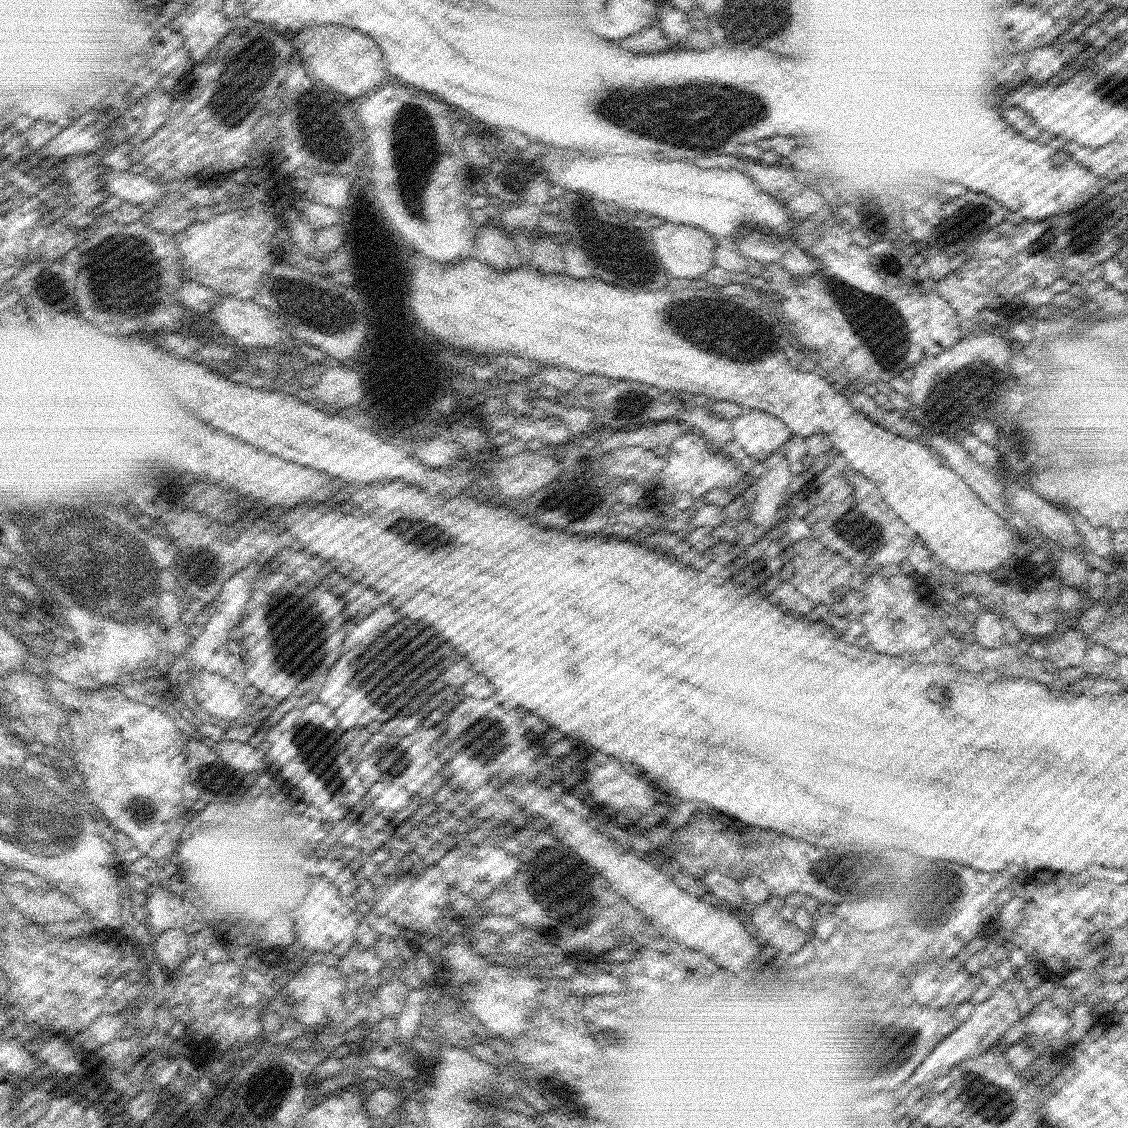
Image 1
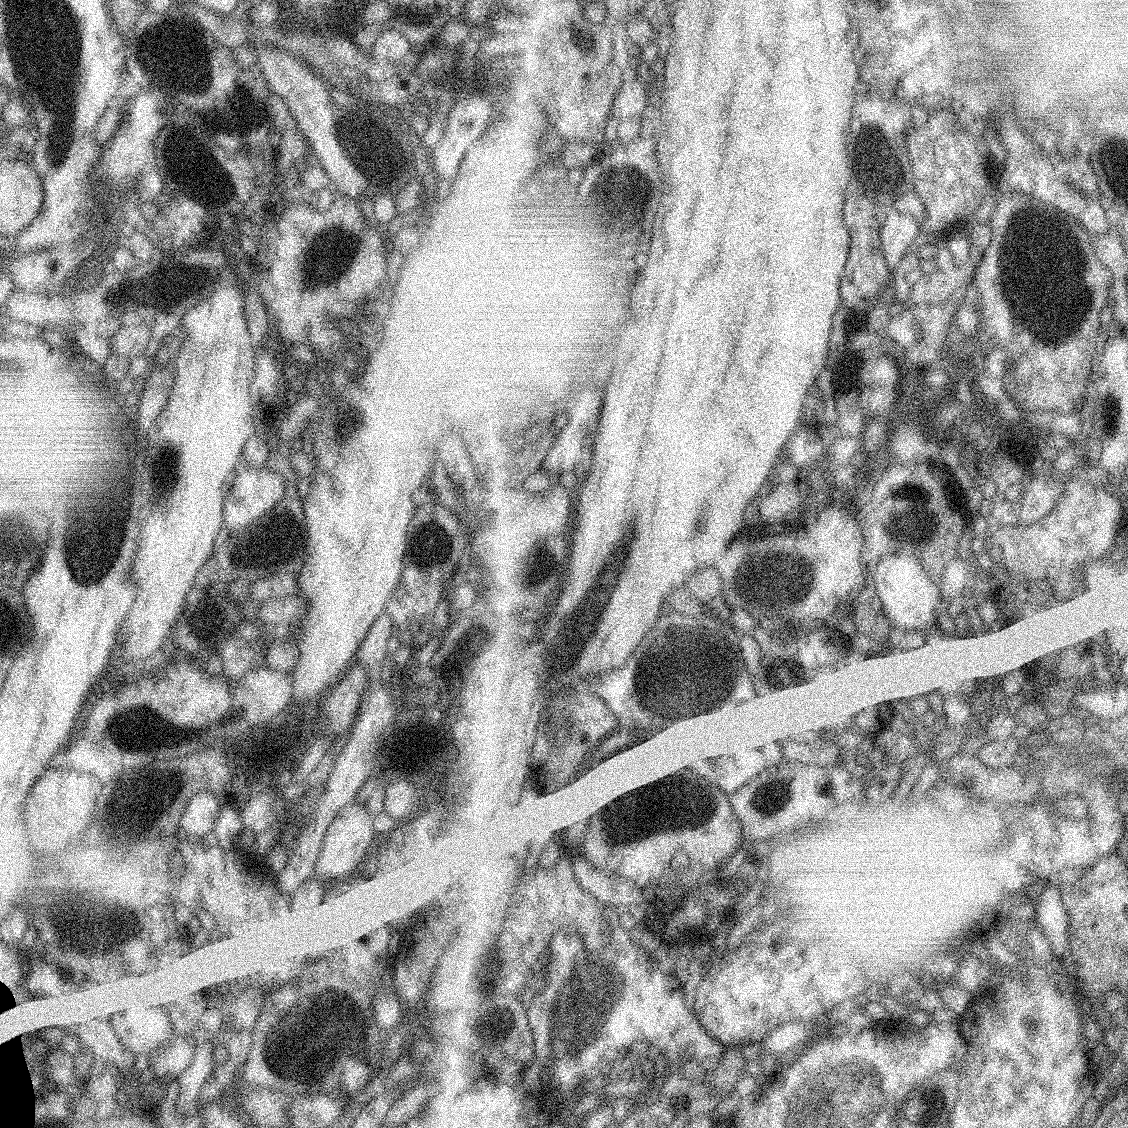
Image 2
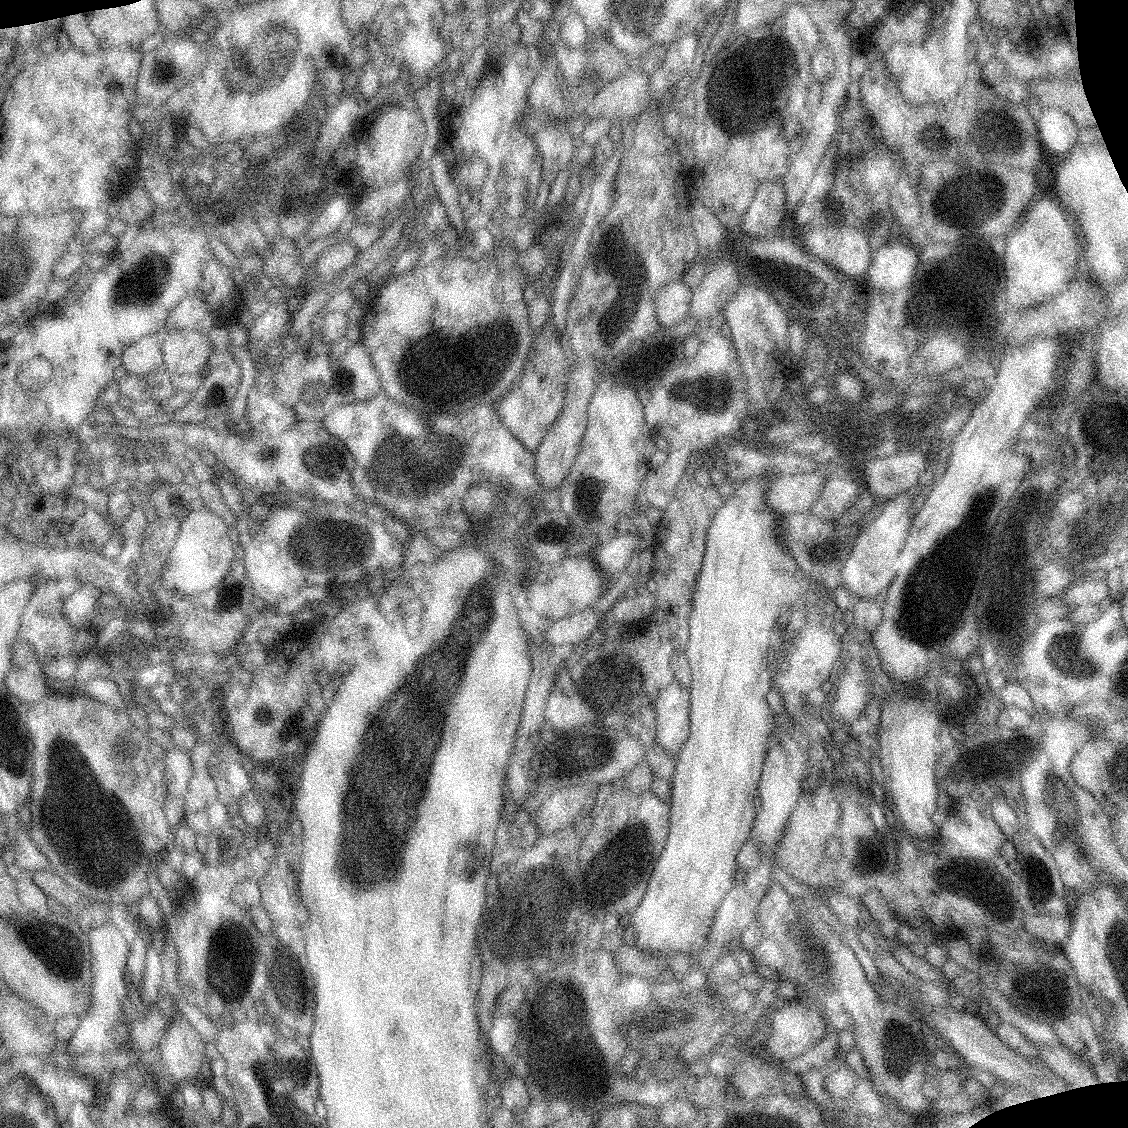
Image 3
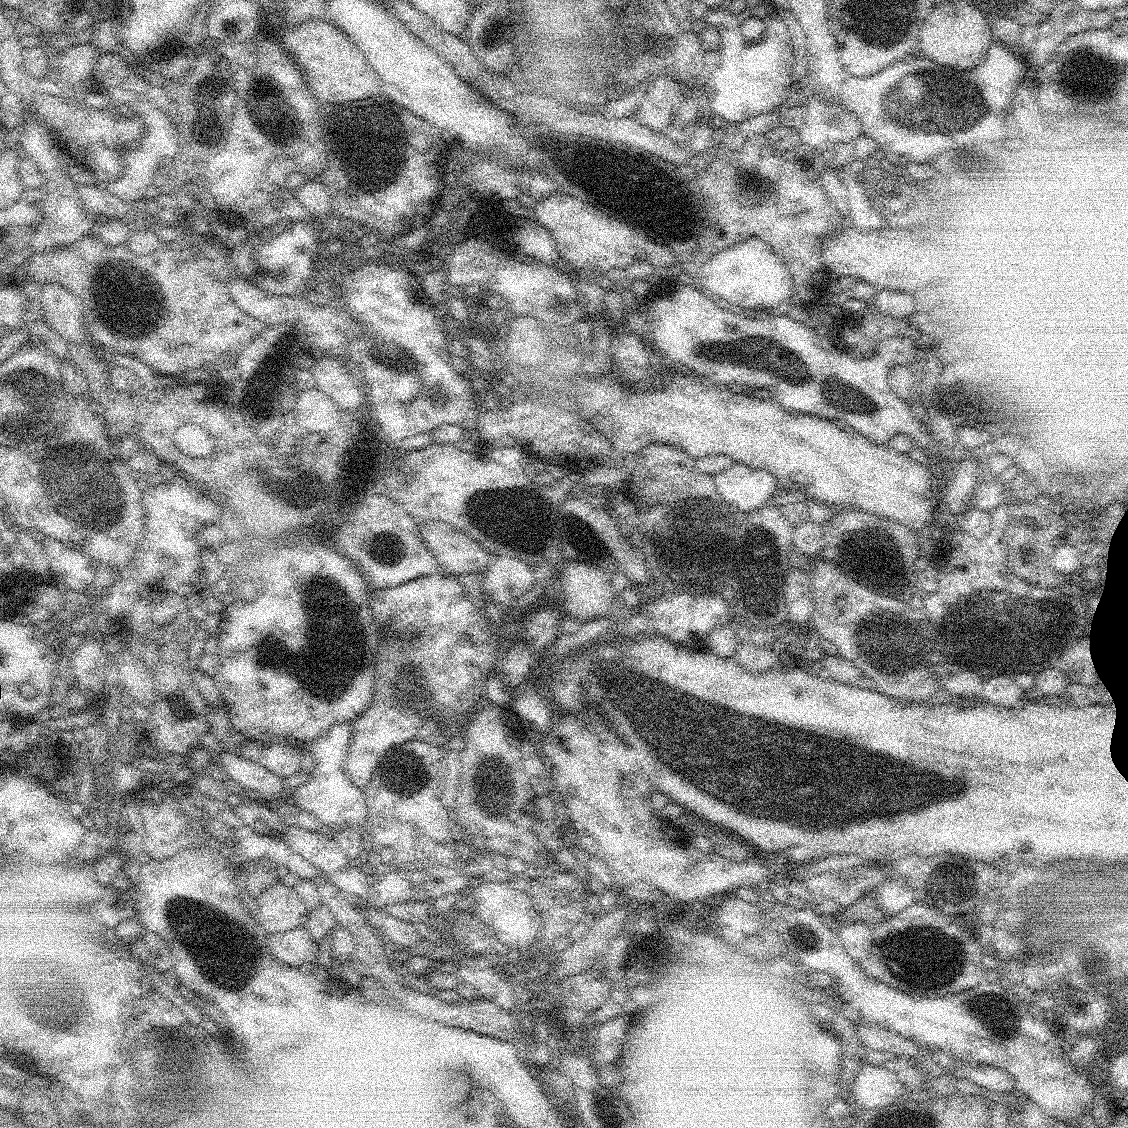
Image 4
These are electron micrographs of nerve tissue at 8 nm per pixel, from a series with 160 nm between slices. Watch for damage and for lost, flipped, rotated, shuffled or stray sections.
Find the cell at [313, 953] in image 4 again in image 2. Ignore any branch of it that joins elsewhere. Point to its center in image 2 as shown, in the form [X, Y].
[982, 825]

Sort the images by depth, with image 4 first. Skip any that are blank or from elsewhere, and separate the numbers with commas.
4, 3, 2, 1

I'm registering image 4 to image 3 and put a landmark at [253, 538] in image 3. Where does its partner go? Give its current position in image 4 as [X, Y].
[487, 859]

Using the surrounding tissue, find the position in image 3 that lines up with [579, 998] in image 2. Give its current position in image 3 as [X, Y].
[526, 139]

